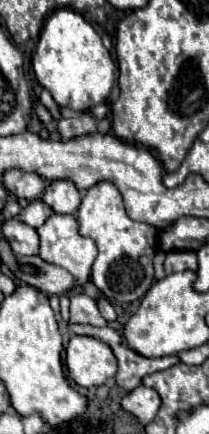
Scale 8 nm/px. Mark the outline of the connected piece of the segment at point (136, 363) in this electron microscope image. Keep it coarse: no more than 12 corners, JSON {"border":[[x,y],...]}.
{"border":[[69,324],[69,332],[99,338],[119,360],[115,380],[135,390],[145,376],[179,364],[177,356],[143,358],[111,326]]}

